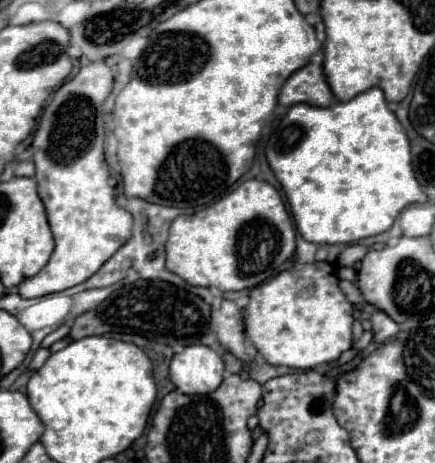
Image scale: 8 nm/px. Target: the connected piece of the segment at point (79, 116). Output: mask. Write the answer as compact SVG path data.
M104 61L88 63L78 71L74 79L64 83L54 93L54 99L42 113L34 139L46 139L46 145L34 151L34 163L36 163L38 195L46 207L46 215L56 247L50 261L44 265L40 273L30 279L24 279L18 285L18 293L24 299L36 299L50 293L60 293L78 283L84 283L130 239L132 215L116 205L114 191L108 183L108 165L104 161L104 123L102 123L100 105L106 101L106 97L112 91L112 79L114 79L112 69Z

